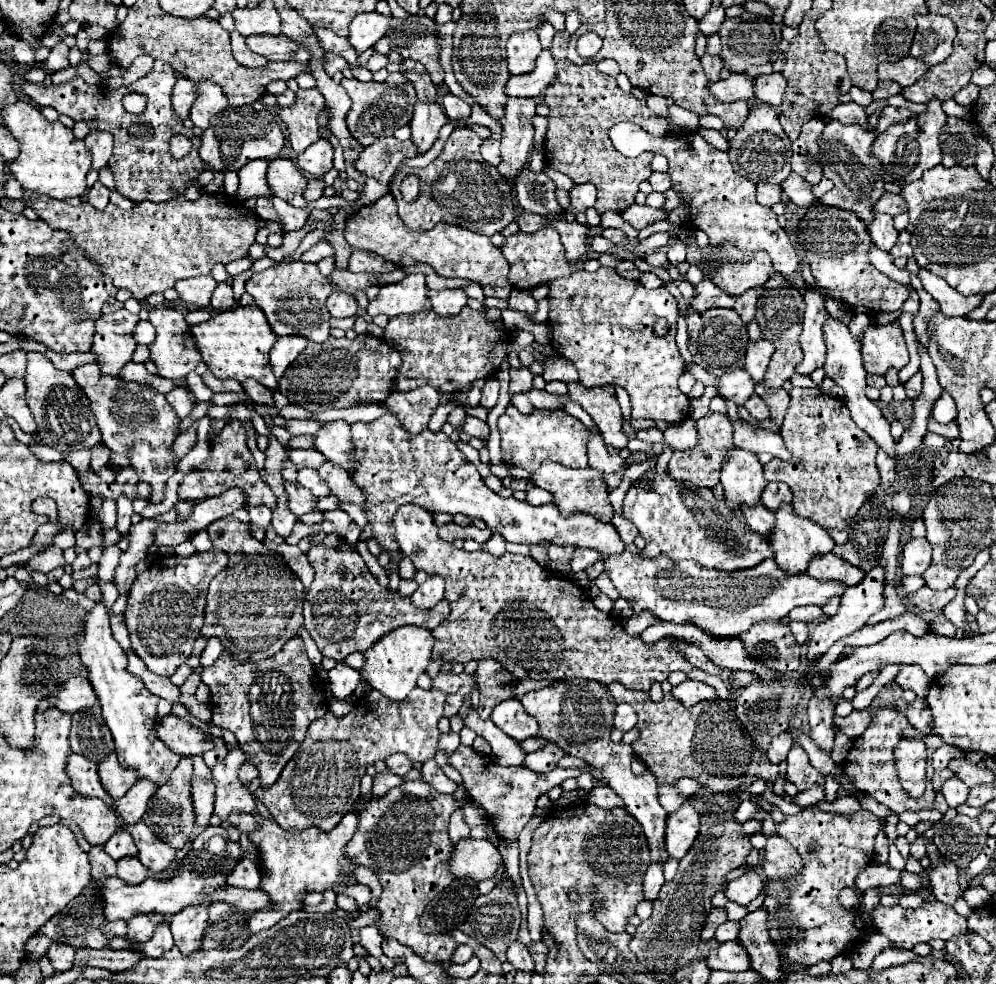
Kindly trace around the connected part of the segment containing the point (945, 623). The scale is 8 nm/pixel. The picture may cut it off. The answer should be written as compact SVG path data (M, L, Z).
M937 614L935 620L931 622L931 632L933 634L939 634L939 636L951 638L951 636L955 636L955 626L943 614Z

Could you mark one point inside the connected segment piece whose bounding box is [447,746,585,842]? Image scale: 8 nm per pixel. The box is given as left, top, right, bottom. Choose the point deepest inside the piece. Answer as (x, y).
(508, 795)

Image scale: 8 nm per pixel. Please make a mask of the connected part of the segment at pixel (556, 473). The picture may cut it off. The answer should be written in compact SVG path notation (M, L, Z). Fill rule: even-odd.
M543 460L543 464L535 472L531 472L529 478L535 486L553 494L553 504L559 508L559 512L563 516L573 516L577 512L583 512L583 514L591 514L603 522L609 522L613 518L613 506L609 502L607 484L603 482L603 474L595 472L593 468L573 470L573 468L567 468L563 464L551 462L551 460Z

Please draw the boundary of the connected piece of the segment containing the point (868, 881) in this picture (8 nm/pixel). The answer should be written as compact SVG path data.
M869 864L857 878L857 888L867 890L873 886L897 886L901 882L901 870L893 870L885 864Z

